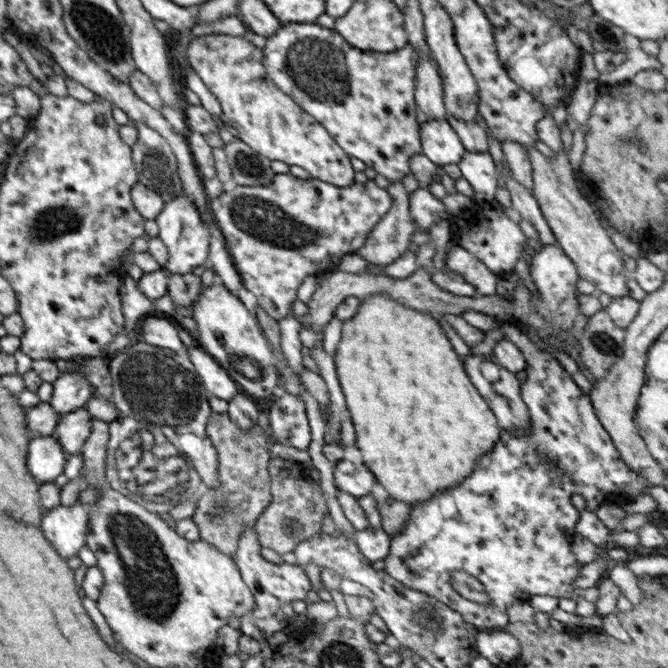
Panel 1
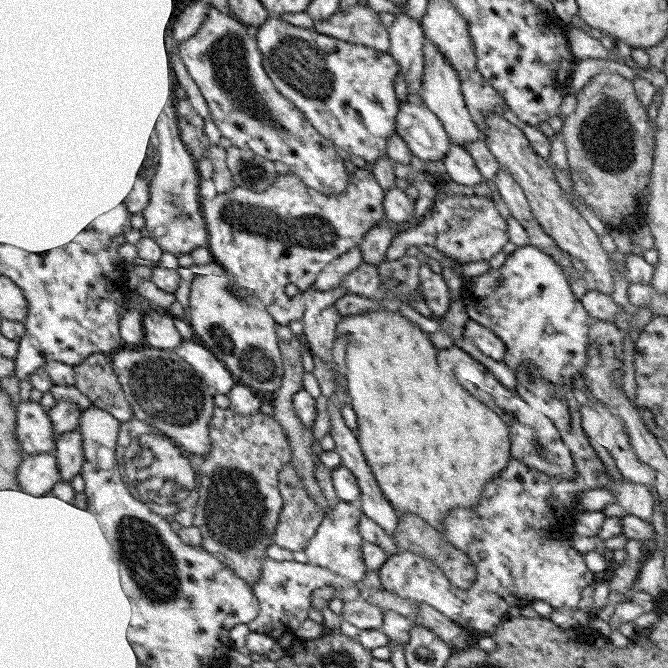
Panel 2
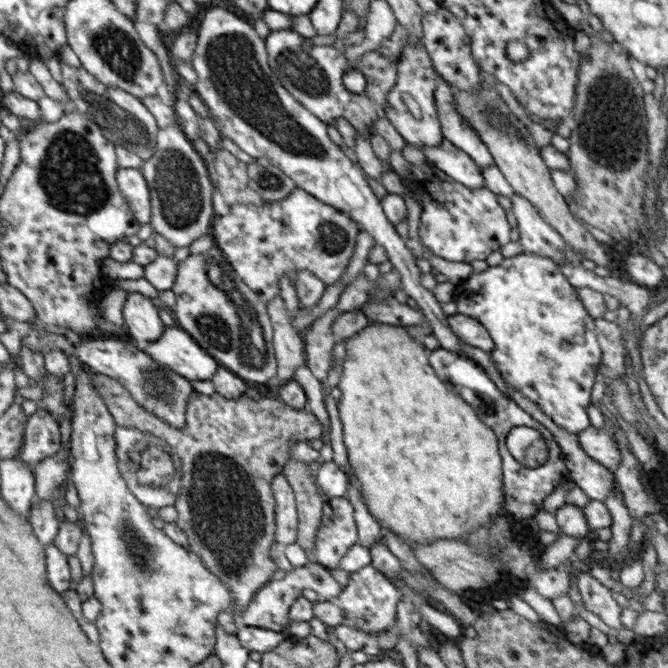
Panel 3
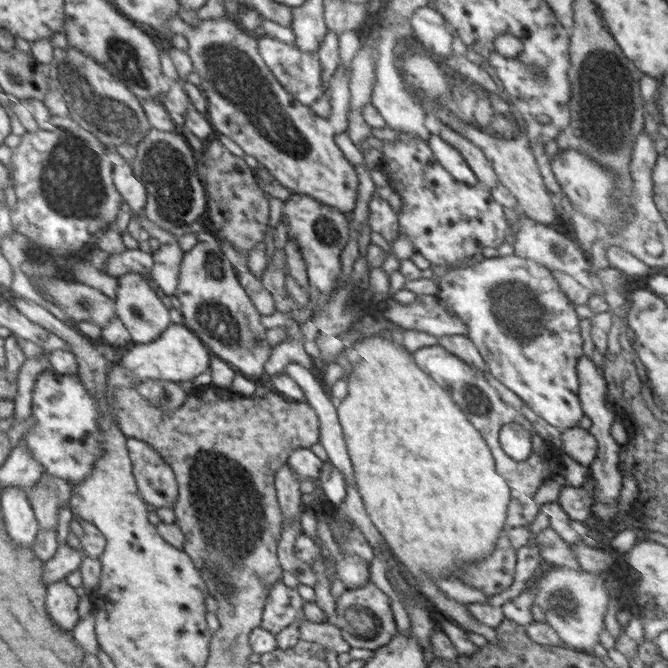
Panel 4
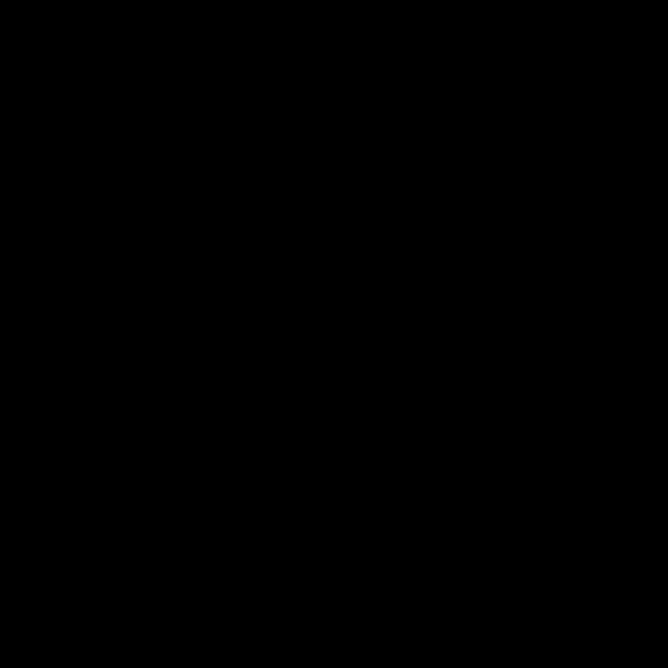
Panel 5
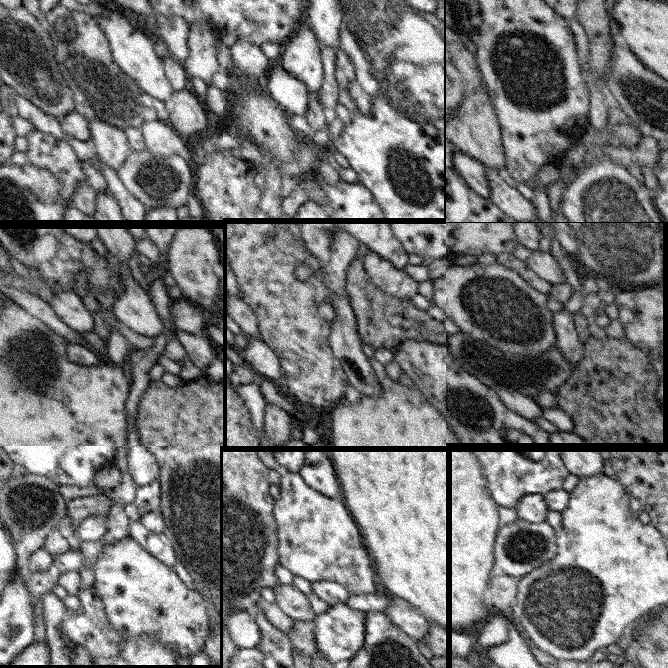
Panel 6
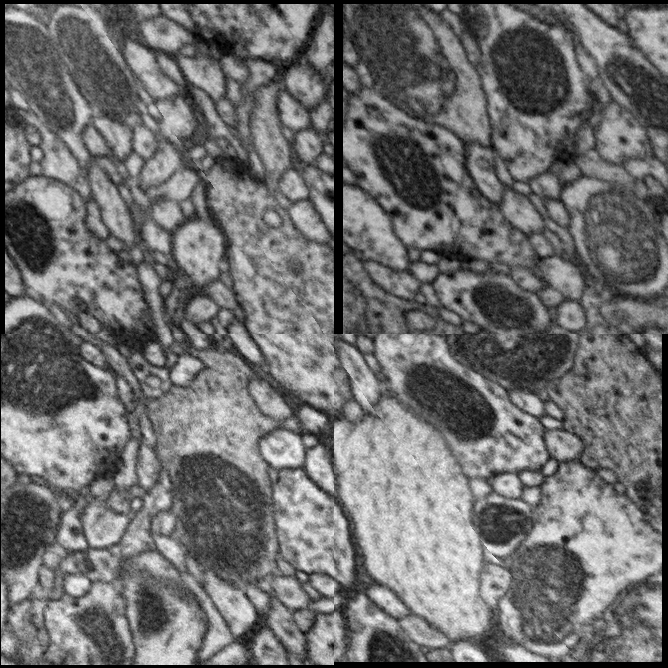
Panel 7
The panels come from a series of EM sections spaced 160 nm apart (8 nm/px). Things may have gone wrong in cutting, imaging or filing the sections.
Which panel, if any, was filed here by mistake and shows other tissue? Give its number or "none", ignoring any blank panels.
none

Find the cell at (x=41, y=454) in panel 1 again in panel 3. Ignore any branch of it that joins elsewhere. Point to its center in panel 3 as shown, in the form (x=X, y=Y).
(x=17, y=482)

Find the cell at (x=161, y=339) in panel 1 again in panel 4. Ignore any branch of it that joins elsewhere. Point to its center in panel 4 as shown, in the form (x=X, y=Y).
(x=139, y=308)

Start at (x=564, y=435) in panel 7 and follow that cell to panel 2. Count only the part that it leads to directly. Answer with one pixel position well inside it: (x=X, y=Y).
(x=607, y=432)

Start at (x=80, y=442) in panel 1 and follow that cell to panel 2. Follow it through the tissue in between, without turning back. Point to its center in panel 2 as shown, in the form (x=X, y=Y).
(x=69, y=452)

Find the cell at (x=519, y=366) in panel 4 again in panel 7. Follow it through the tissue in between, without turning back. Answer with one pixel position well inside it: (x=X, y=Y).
(x=497, y=302)

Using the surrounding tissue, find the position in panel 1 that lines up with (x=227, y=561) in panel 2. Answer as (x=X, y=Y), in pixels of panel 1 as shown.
(x=219, y=558)

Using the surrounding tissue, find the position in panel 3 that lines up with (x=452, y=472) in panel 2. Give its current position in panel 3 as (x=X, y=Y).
(x=444, y=469)

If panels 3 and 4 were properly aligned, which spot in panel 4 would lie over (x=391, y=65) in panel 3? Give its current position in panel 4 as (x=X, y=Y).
(x=386, y=61)

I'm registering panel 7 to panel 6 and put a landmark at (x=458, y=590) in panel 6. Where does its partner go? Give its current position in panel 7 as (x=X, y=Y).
(x=449, y=582)

